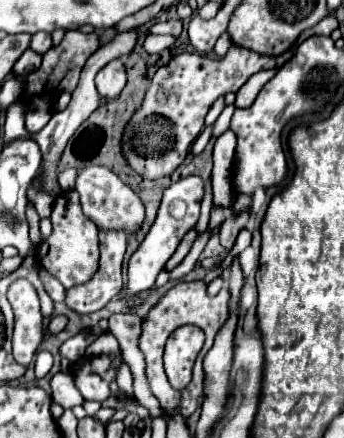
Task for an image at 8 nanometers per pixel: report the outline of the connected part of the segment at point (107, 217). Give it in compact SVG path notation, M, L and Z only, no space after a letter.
M84 167L76 177L76 191L80 193L84 213L102 229L124 229L128 233L136 231L144 219L144 205L140 197L126 187L116 173L106 167Z

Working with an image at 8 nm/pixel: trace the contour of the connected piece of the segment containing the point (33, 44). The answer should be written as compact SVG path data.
M34 33L30 39L30 49L44 55L52 47L52 37L48 33Z

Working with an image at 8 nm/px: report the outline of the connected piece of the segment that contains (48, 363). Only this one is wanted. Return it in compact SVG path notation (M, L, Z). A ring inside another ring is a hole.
M40 351L35 360L35 376L37 379L43 378L52 368L54 358L47 351Z

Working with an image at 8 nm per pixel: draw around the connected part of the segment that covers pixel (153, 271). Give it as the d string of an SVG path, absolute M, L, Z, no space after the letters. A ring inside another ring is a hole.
M184 177L176 183L172 183L164 191L156 221L152 223L148 235L144 237L144 241L140 243L140 247L134 251L134 255L128 261L128 287L124 291L124 299L132 297L132 295L138 295L138 293L142 293L142 291L146 291L154 285L158 273L164 269L166 261L176 251L182 237L196 225L198 215L200 215L202 195L204 195L204 183L202 183L200 177Z

